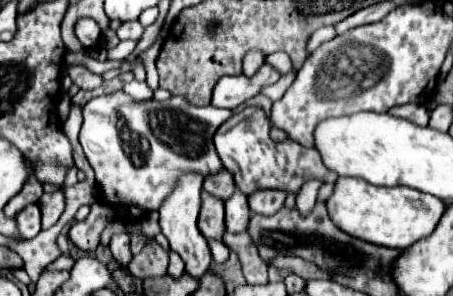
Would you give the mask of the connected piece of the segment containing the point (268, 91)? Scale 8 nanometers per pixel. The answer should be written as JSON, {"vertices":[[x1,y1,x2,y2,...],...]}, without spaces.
{"vertices":[[290,70,290,72,288,72,288,74,284,74,276,84,262,88,262,94,264,94,264,96,268,96,272,102,274,102,274,100,280,100,280,98,284,96,284,90,294,82,294,78,296,78,296,72,294,72,294,70]]}

